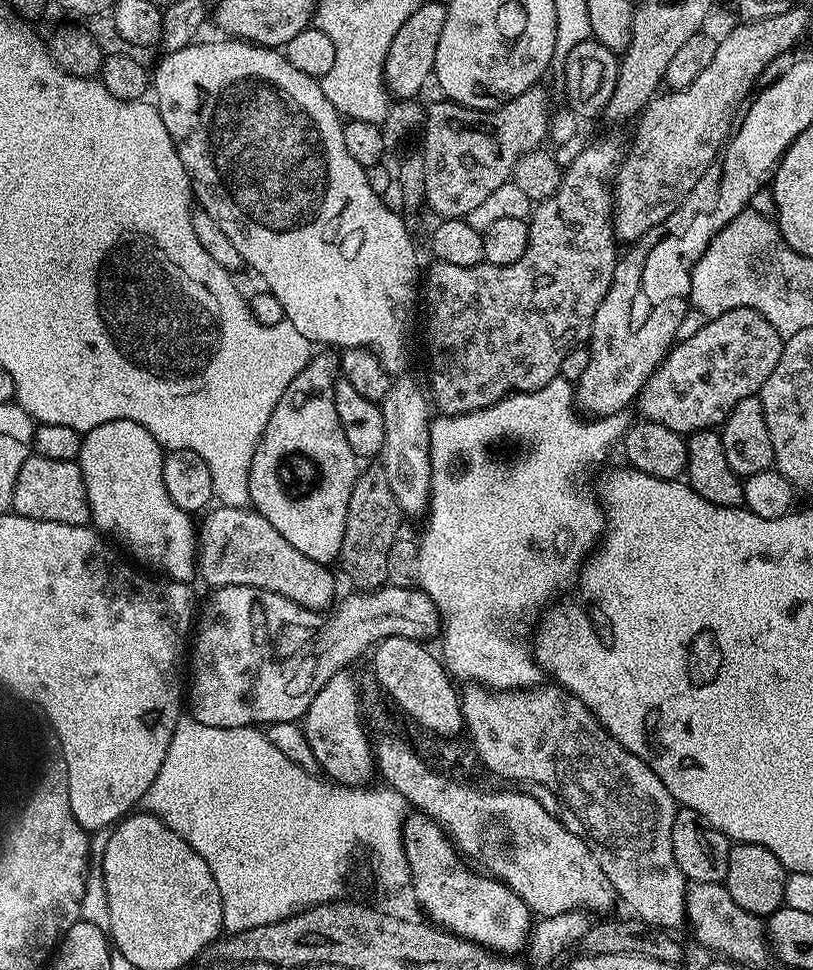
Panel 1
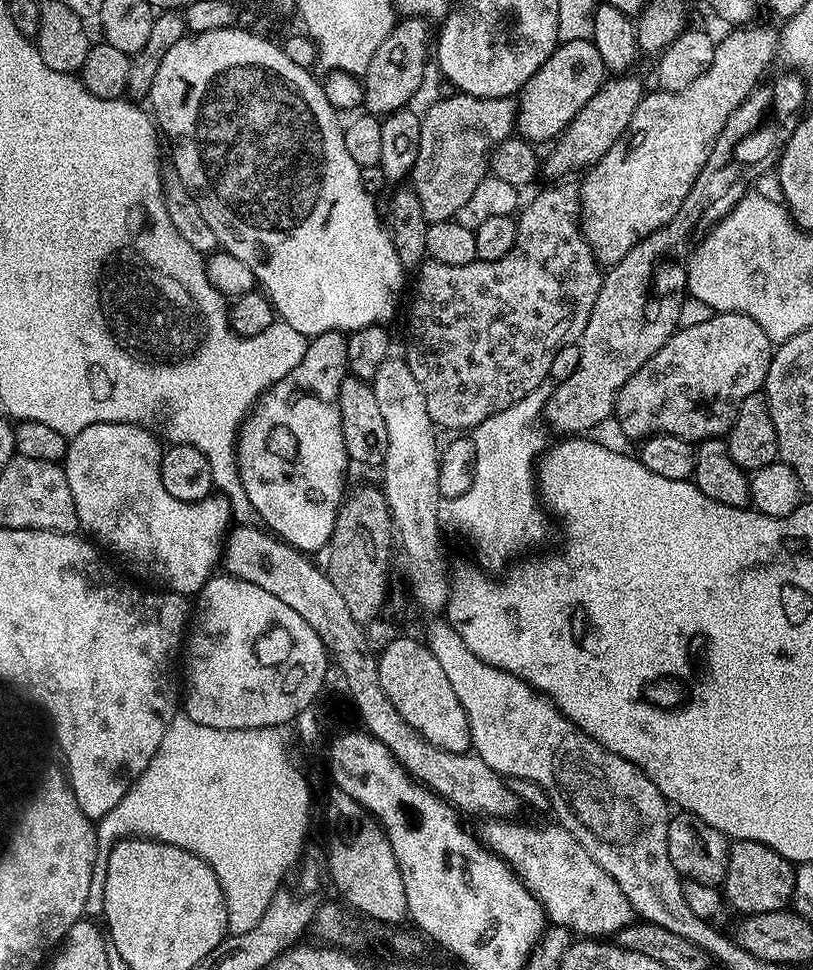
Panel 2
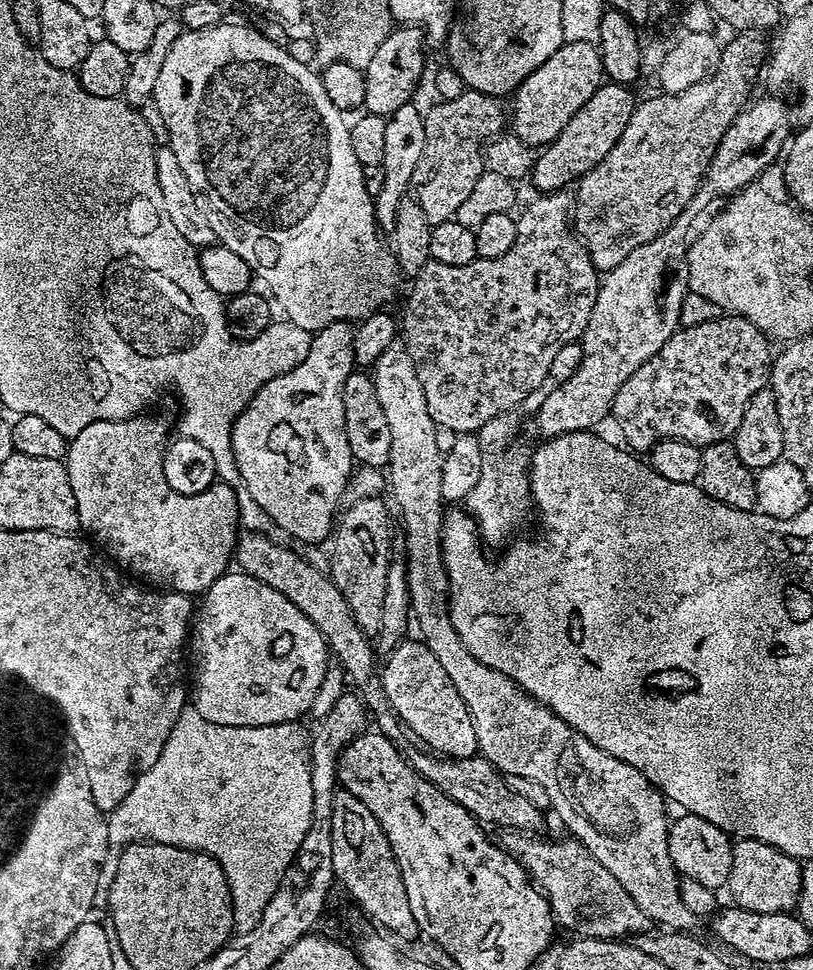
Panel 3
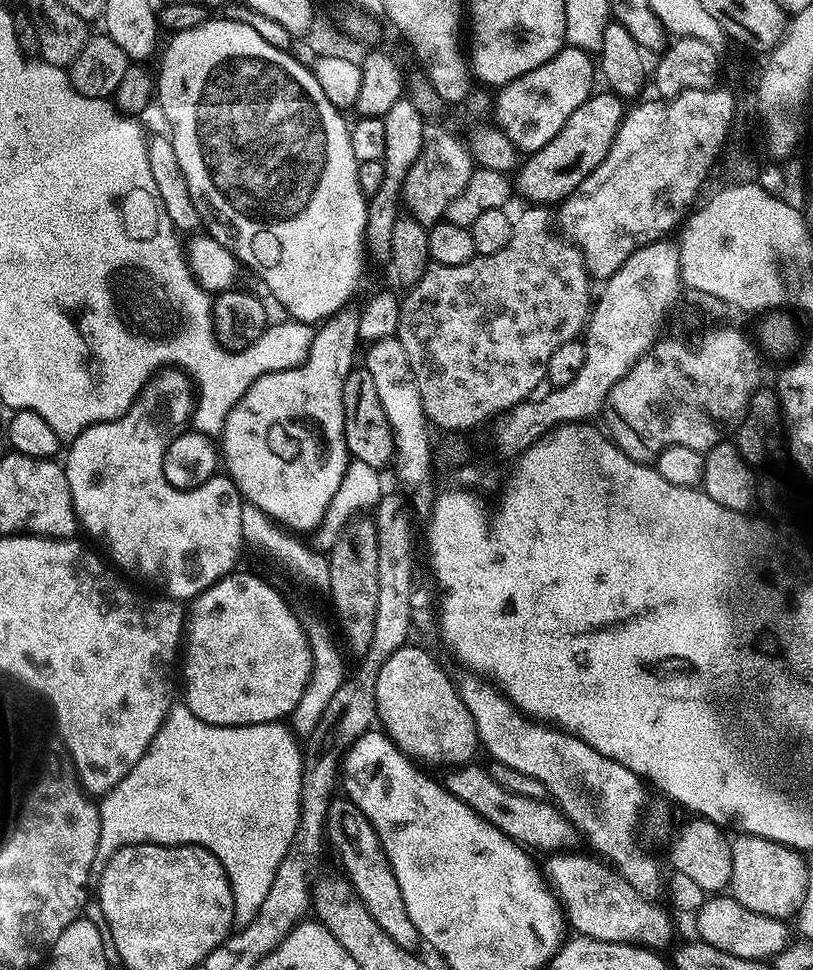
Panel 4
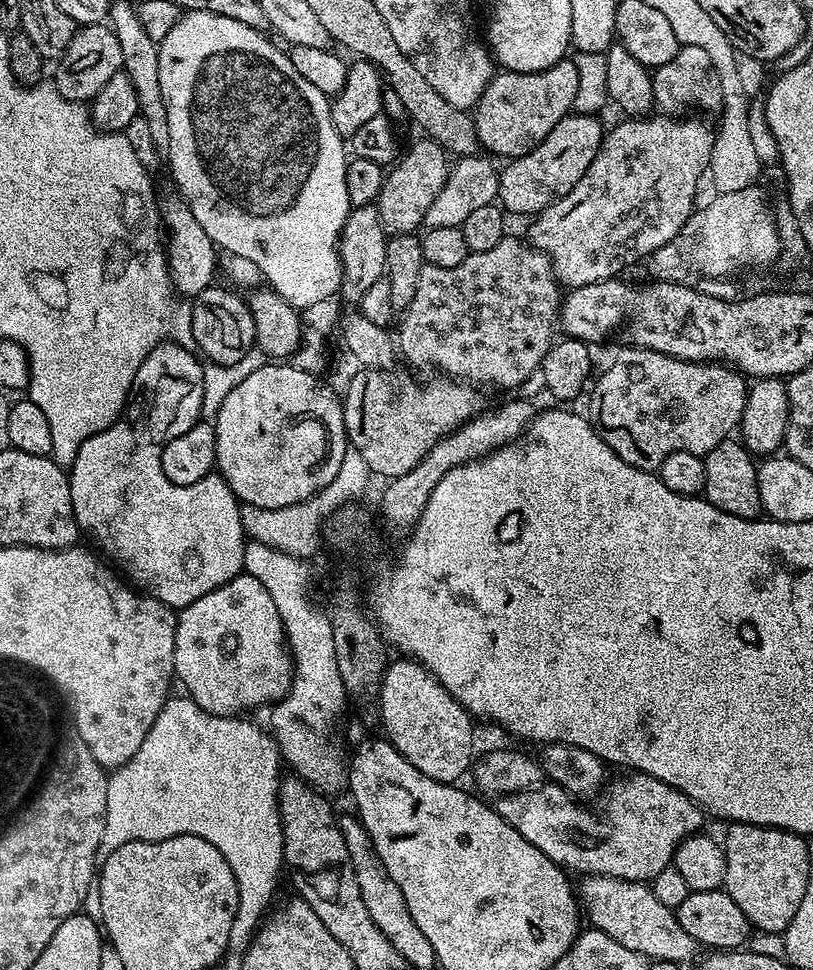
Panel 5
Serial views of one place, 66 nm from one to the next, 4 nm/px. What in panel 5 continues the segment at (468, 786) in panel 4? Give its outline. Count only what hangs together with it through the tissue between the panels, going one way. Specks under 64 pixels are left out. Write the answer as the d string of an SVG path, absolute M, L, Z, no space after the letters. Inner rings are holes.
M629 771L628 776L620 776L616 781L607 785L604 796L604 813L596 817L594 813L579 808L577 801L569 796L558 784L545 782L538 788L531 788L525 792L515 792L505 796L497 796L494 807L498 815L503 818L530 846L538 846L546 858L550 858L569 873L587 874L589 876L609 876L623 880L639 880L651 882L662 870L666 870L673 863L678 846L688 836L697 835L706 819L696 801L691 800L682 790L662 782L645 772Z

